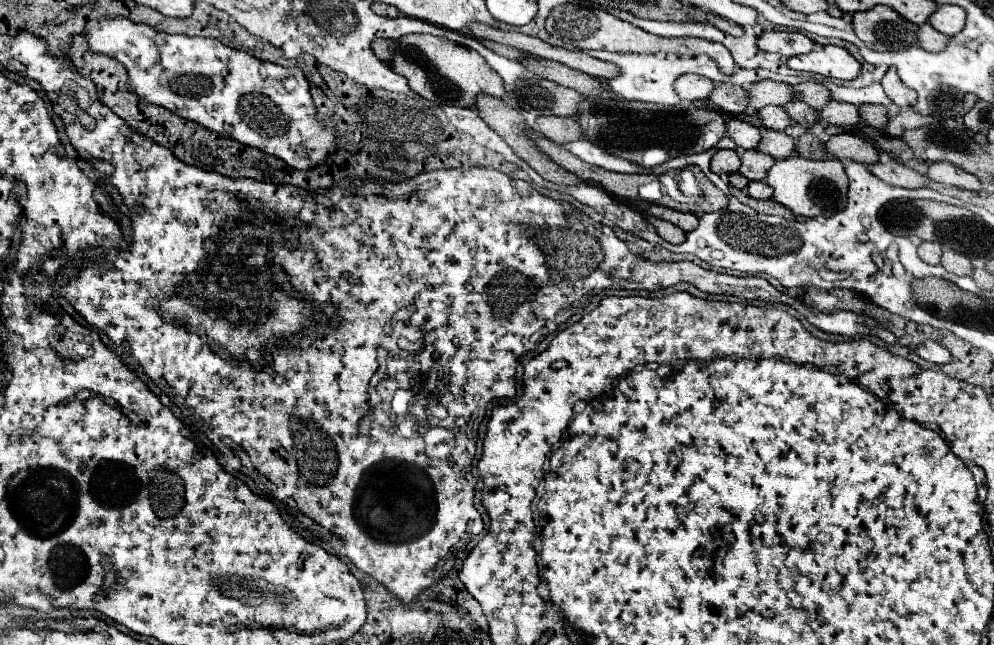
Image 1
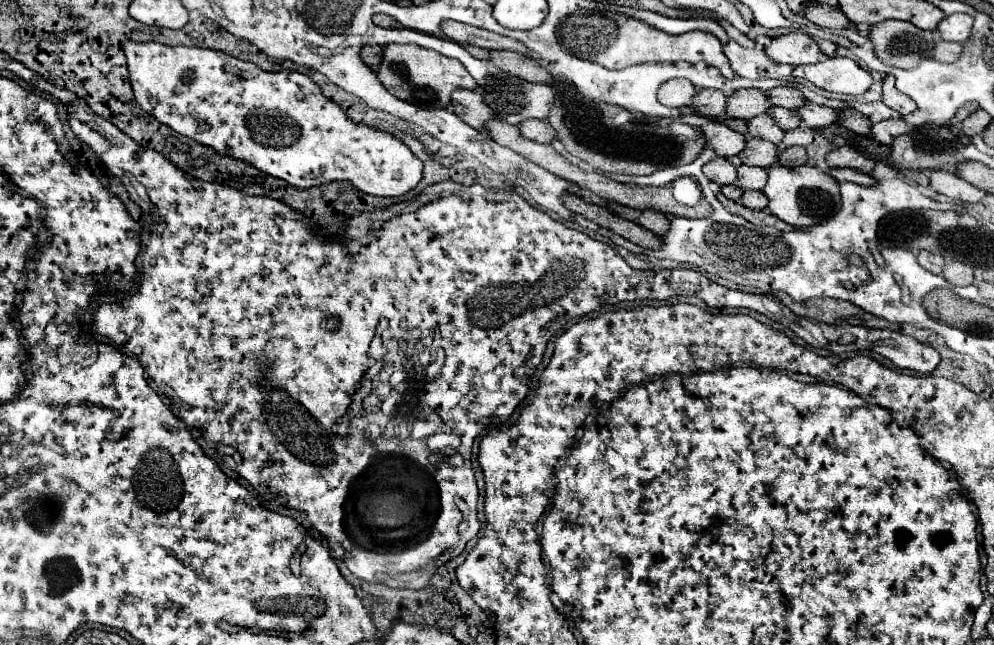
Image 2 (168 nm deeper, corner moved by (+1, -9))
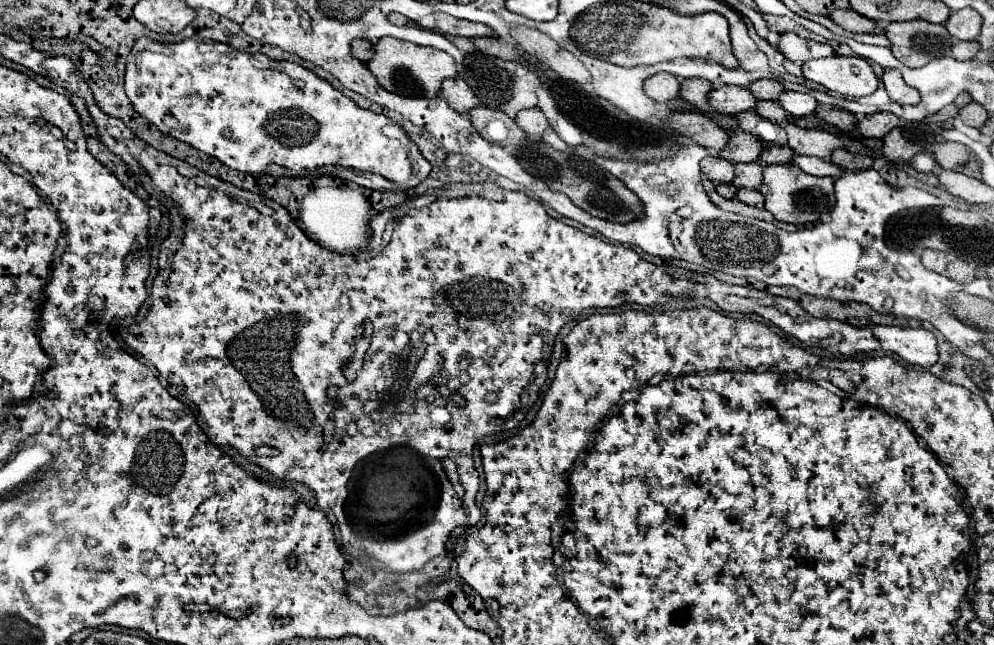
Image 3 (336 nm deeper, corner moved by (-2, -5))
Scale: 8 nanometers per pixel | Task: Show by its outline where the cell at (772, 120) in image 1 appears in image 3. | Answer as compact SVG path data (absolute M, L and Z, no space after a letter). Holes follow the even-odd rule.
M745 111L745 113L739 113L737 119L739 119L743 131L747 131L747 133L751 133L751 135L757 135L757 123L761 121L759 113L755 113L755 111Z

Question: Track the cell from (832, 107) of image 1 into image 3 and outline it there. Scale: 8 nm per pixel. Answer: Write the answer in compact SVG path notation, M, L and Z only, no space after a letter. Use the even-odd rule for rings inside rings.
M785 91L783 97L779 97L779 103L783 105L783 109L795 117L803 117L803 115L811 115L817 109L817 101L809 95L809 93L795 93L795 91Z

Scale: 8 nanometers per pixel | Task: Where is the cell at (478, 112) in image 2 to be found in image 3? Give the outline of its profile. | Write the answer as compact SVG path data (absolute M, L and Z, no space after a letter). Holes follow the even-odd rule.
M447 79L447 81L443 81L441 93L447 99L447 103L451 105L451 109L455 109L457 113L469 113L471 109L483 105L463 79Z

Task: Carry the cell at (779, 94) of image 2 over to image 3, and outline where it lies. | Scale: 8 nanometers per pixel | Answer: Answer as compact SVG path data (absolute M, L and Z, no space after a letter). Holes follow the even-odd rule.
M759 79L751 83L749 89L757 99L771 99L771 101L777 101L785 91L785 87L777 79Z

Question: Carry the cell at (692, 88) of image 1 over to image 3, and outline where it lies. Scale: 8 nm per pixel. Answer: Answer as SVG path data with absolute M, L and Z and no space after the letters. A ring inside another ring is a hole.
M657 73L645 81L643 89L651 99L655 99L659 103L667 103L667 101L679 97L679 85L681 85L681 81L675 75Z

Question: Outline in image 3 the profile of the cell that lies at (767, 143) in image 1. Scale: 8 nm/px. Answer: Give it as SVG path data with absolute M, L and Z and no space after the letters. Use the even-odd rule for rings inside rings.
M739 131L731 137L727 149L723 149L719 155L727 161L733 163L749 163L749 161L757 161L761 157L761 151L765 149L765 145L751 133Z

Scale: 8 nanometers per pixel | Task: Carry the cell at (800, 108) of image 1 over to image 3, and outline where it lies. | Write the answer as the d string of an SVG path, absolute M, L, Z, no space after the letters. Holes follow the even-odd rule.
M757 101L755 111L757 111L763 119L769 119L769 121L775 121L775 123L787 121L787 111L779 105L779 101Z

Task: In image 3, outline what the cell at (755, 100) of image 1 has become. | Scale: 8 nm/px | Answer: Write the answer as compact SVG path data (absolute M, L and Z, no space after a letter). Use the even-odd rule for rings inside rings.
M725 85L721 89L713 89L709 93L709 105L725 115L735 115L743 111L751 111L757 105L755 95L747 87L731 87Z

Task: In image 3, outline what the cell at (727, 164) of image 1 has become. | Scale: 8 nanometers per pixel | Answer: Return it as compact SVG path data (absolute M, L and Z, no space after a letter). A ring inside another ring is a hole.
M705 157L701 161L701 171L713 181L713 183L731 183L733 181L733 163L721 157Z

